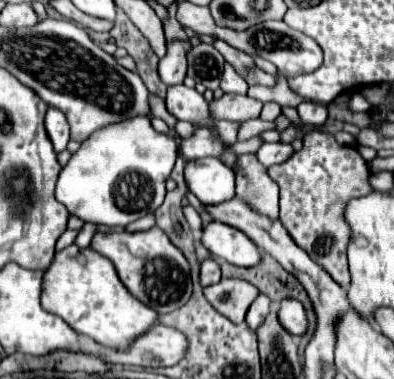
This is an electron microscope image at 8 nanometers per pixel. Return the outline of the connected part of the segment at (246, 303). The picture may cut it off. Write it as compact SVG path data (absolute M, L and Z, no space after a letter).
M222 278L216 286L204 288L204 296L212 308L234 324L244 322L244 314L258 294L256 286L234 278Z

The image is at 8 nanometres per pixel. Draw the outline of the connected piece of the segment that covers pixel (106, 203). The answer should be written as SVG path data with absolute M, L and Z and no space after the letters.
M134 116L120 124L108 124L108 128L92 132L62 168L56 184L56 200L84 222L126 226L160 208L166 196L164 184L174 168L176 156L176 140L170 134L156 132L150 116Z

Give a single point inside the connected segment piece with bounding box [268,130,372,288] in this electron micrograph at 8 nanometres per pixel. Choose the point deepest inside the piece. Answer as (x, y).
(315, 184)

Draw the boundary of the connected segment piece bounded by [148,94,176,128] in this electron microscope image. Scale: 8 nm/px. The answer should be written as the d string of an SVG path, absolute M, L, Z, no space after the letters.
M150 94L148 96L148 102L150 102L150 108L152 108L152 116L156 116L156 118L162 118L170 128L174 128L174 124L176 124L176 118L166 110L166 106L164 106L164 100L160 100L160 98L156 98L154 94Z

